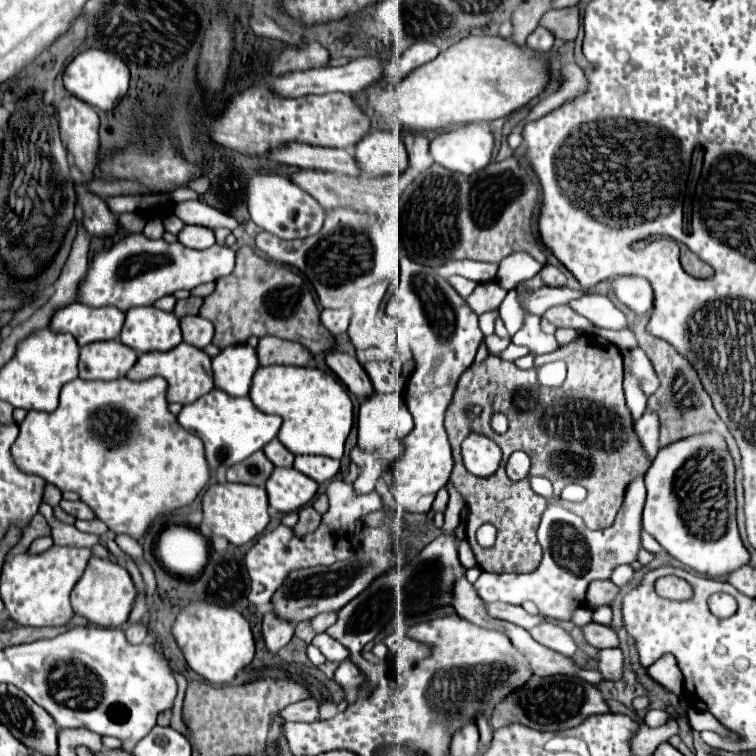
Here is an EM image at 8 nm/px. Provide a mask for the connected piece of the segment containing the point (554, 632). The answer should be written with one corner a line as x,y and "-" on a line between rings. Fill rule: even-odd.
545,622
545,624
539,624
535,628
529,630
531,636
541,642
543,646
563,654
563,656
573,656
577,652
577,644
575,640
571,638
569,632
565,632
561,626
553,624
553,622

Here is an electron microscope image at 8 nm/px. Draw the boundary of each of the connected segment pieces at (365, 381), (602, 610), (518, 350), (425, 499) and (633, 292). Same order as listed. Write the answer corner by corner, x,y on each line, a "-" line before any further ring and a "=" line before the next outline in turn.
333,350
327,354
327,366
341,378
341,382
347,386
351,394
355,394
359,400
365,400
373,394
373,384
363,370
363,366
357,362
355,356
349,356
345,352
=
599,606
599,608
595,608
593,610
593,620
597,622
597,624
611,624
611,620
613,620
613,612
611,612
611,608
609,606
=
511,344
506,350
499,354
502,360
514,362
517,358
529,354
529,350
525,346
516,346
=
401,256
401,286
391,302
399,302
393,306
393,316
397,316
407,328
413,330
413,358
415,358
415,370
407,384
407,406
415,420
415,428
405,438
405,454
399,460
397,472
393,474
391,490
395,500
413,514
427,514
431,510
431,504
435,500
435,494
439,488
443,488
451,476
453,470
453,456
451,456
451,444
447,440
447,432
443,426
443,414
453,398
453,390
457,386
459,376
473,364
475,352
483,340
483,332
477,324
477,314
471,312
467,302
449,286
447,280
443,280
433,268
421,266
407,256
=
619,276
613,280
617,298
637,314
647,314
653,308
653,288
641,276

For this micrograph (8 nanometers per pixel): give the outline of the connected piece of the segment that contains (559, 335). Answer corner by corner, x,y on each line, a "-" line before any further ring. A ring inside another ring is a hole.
559,328
559,330
555,332
555,338
557,338
559,346
573,342
577,336
579,336
579,332
577,332
577,330
571,330
571,328

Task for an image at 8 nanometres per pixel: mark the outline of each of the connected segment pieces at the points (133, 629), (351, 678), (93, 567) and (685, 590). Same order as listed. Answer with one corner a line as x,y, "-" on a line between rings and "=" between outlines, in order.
135,622
135,624
131,624
131,626
125,630
125,634
127,634
127,640
129,640
129,642
141,644
141,642
147,638
147,626
145,626
143,622
=
345,660
335,670
335,682
341,684
343,688
357,688
365,682
365,674
357,668
357,664
353,664
351,660
=
91,556
85,572
81,574
81,578
77,580
71,592
71,606
79,616
85,616
89,622
113,628
113,626
121,626
127,622
135,596
137,592
135,592
133,580
121,564
117,564
113,558
=
665,576
657,580
657,594
663,598
673,598
673,600
687,600
691,594
691,588
685,580
677,576

